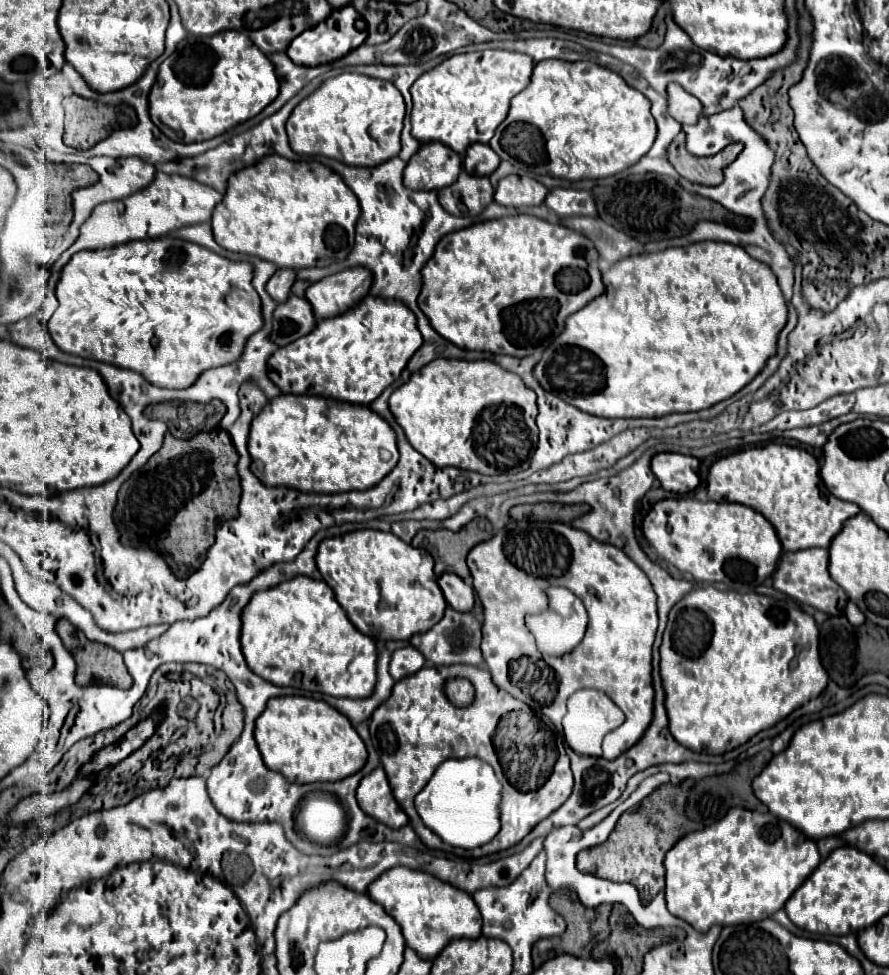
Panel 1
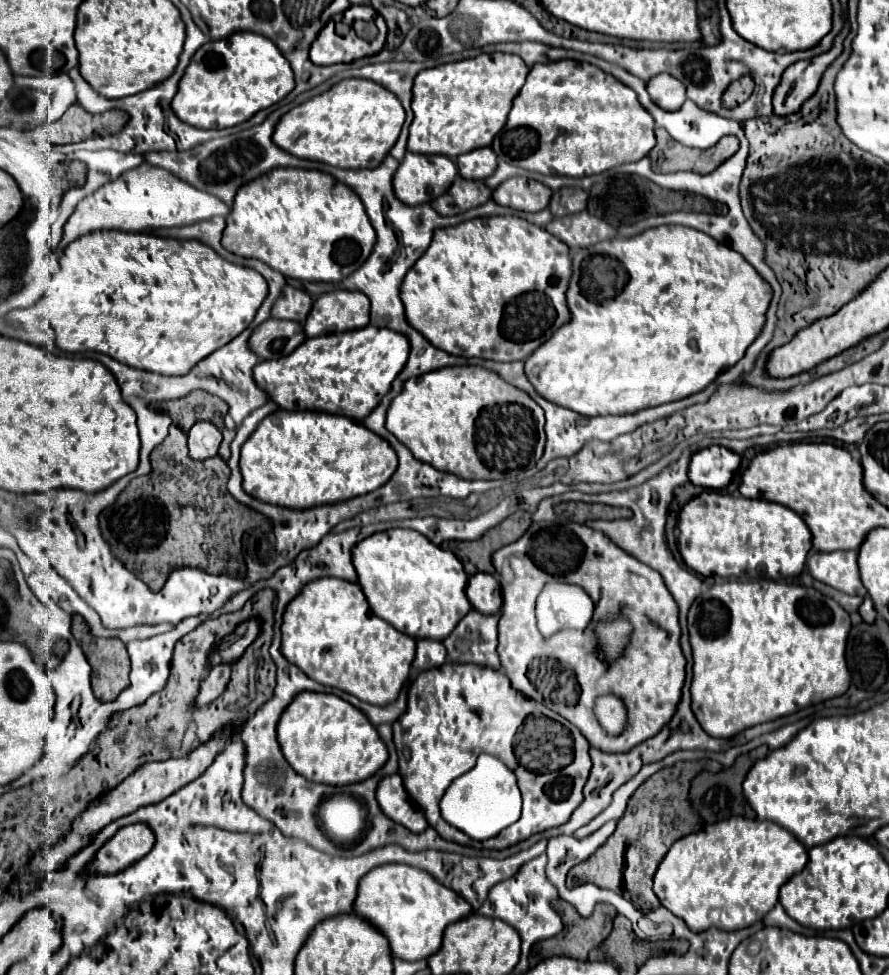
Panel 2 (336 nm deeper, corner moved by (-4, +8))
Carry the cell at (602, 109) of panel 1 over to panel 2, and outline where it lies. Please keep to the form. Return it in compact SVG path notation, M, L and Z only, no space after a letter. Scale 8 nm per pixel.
M570 59L558 63L538 63L530 69L524 87L514 97L512 111L502 133L498 133L492 141L492 149L500 161L542 175L566 177L598 175L612 167L640 161L654 145L654 119L646 113L646 109L642 109L642 105L638 105L634 91L608 73L602 73L602 69Z

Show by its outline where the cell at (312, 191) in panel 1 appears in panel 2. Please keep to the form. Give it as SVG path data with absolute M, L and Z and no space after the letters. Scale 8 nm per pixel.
M274 169L242 185L222 235L222 247L230 253L260 259L292 279L326 283L360 269L374 243L376 233L360 197L328 173L308 169Z

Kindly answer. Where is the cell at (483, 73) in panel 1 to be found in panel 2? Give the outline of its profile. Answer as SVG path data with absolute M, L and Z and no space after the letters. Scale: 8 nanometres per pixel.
M482 53L472 59L424 69L422 73L418 73L412 87L414 121L410 125L406 149L420 155L446 155L450 159L456 159L462 153L474 151L478 147L488 147L494 135L506 125L508 113L512 109L512 99L522 89L526 75L528 75L528 67L522 61L522 57L508 53Z

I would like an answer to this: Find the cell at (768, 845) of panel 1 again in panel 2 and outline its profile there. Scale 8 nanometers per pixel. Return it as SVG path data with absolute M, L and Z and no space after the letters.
M730 817L714 825L706 825L698 833L678 839L666 857L660 861L654 875L654 893L660 903L680 917L692 931L706 931L710 927L722 931L738 931L764 919L764 915L778 903L780 887L804 869L808 849L786 829L772 821L758 821L746 817Z

